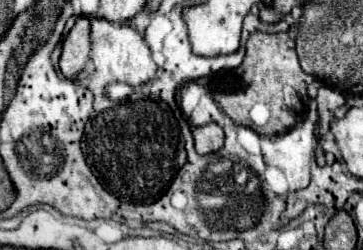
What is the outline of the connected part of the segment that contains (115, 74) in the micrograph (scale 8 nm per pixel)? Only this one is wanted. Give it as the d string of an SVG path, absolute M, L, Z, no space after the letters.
M91 18L91 60L95 64L95 74L87 80L83 80L83 86L87 86L95 96L95 108L103 108L107 104L107 98L103 96L103 90L107 84L122 82L136 87L151 78L155 78L155 62L151 58L151 52L143 40L143 36L127 26L127 24L113 24L109 20Z

